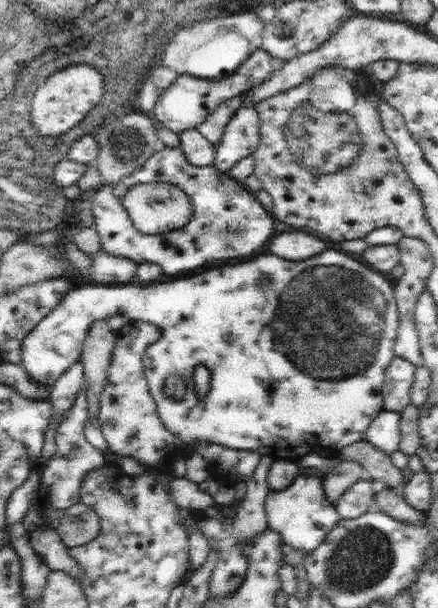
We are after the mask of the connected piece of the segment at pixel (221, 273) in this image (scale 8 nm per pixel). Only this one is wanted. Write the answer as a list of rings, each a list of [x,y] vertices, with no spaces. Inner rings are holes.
[[[328,249],[328,251],[323,251],[322,253],[319,253],[318,255],[315,255],[314,257],[306,258],[304,261],[286,261],[286,259],[282,259],[282,257],[276,257],[276,255],[270,255],[269,251],[266,251],[268,255],[260,255],[260,257],[256,257],[256,259],[251,259],[250,261],[244,261],[244,262],[236,262],[236,263],[226,263],[226,267],[220,267],[220,269],[210,269],[210,271],[204,271],[204,273],[200,273],[200,275],[196,275],[196,277],[190,277],[190,279],[178,279],[178,281],[172,281],[172,283],[158,283],[158,285],[154,285],[154,283],[137,283],[136,285],[112,285],[112,287],[104,287],[104,285],[90,285],[90,287],[80,287],[80,289],[72,289],[69,290],[69,292],[61,299],[61,302],[58,303],[58,305],[50,312],[42,321],[38,322],[38,325],[34,326],[34,329],[28,333],[28,335],[24,338],[24,341],[22,342],[22,365],[25,367],[25,372],[28,373],[28,375],[39,384],[42,384],[43,386],[46,386],[48,389],[50,389],[51,385],[71,366],[74,365],[76,362],[79,361],[82,355],[83,350],[83,343],[85,340],[85,335],[89,332],[90,326],[99,319],[106,319],[108,320],[112,315],[124,315],[130,319],[130,321],[148,321],[154,325],[158,326],[158,329],[161,331],[160,339],[153,343],[152,346],[147,347],[146,351],[143,353],[142,359],[143,359],[143,366],[144,366],[144,373],[148,382],[149,392],[151,393],[151,396],[154,398],[155,404],[157,405],[157,412],[160,416],[160,420],[162,420],[162,423],[164,423],[164,426],[166,426],[166,429],[170,430],[171,433],[174,433],[174,436],[177,436],[180,438],[180,442],[185,447],[186,455],[192,453],[192,444],[194,442],[210,442],[218,445],[222,445],[223,447],[230,448],[236,448],[240,451],[243,451],[244,449],[248,449],[249,451],[258,451],[262,456],[269,456],[274,459],[274,462],[276,460],[288,460],[290,462],[296,462],[299,464],[301,459],[304,459],[306,456],[310,455],[320,455],[320,457],[324,458],[331,458],[333,456],[337,456],[338,451],[340,451],[342,448],[347,447],[347,445],[354,444],[356,442],[361,442],[362,440],[365,440],[366,433],[368,430],[368,426],[370,426],[370,423],[374,420],[374,418],[385,409],[383,406],[383,395],[382,395],[382,384],[385,380],[385,373],[388,369],[388,366],[391,364],[391,361],[393,360],[393,357],[395,356],[395,339],[397,338],[397,331],[399,328],[399,313],[397,310],[397,303],[396,298],[393,292],[393,286],[380,274],[380,271],[374,270],[370,265],[366,265],[359,257],[346,257],[344,253],[338,253],[338,251],[332,251],[332,249]],[[264,276],[268,276],[271,279],[271,284],[269,287],[261,287],[261,279]],[[203,365],[206,367],[208,371],[211,373],[211,384],[208,390],[208,393],[206,394],[206,397],[204,399],[200,399],[197,396],[196,390],[195,390],[195,381],[194,381],[194,370],[196,366]],[[169,377],[179,377],[184,378],[186,385],[187,385],[187,392],[185,393],[185,396],[182,399],[170,399],[165,393],[164,393],[164,384],[165,381]]]

